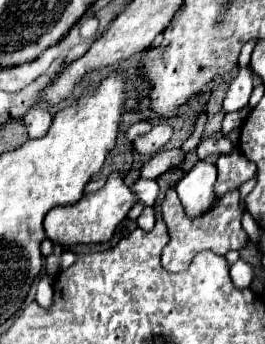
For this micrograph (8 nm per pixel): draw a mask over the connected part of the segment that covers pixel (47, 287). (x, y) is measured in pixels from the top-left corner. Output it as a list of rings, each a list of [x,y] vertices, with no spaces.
[[[49,276],[41,278],[37,284],[37,304],[45,310],[49,310],[53,306],[53,280]]]

